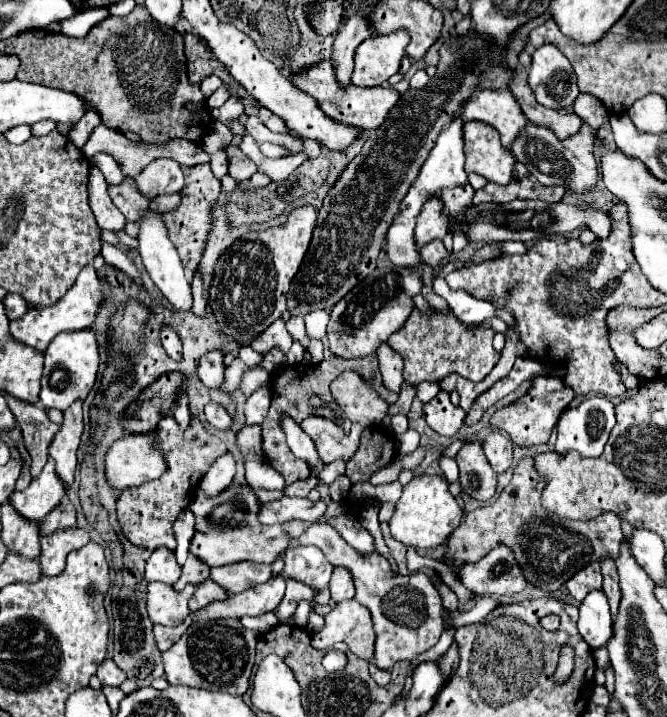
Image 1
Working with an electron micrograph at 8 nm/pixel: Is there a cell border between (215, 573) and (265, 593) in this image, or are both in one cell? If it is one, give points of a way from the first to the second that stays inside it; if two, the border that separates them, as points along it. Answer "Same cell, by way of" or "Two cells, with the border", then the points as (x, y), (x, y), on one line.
Two cells, with the border (229, 595), (239, 594), (240, 592), (244, 592), (244, 590), (249, 590), (250, 588), (254, 588), (257, 585), (268, 583), (273, 578), (273, 576)

